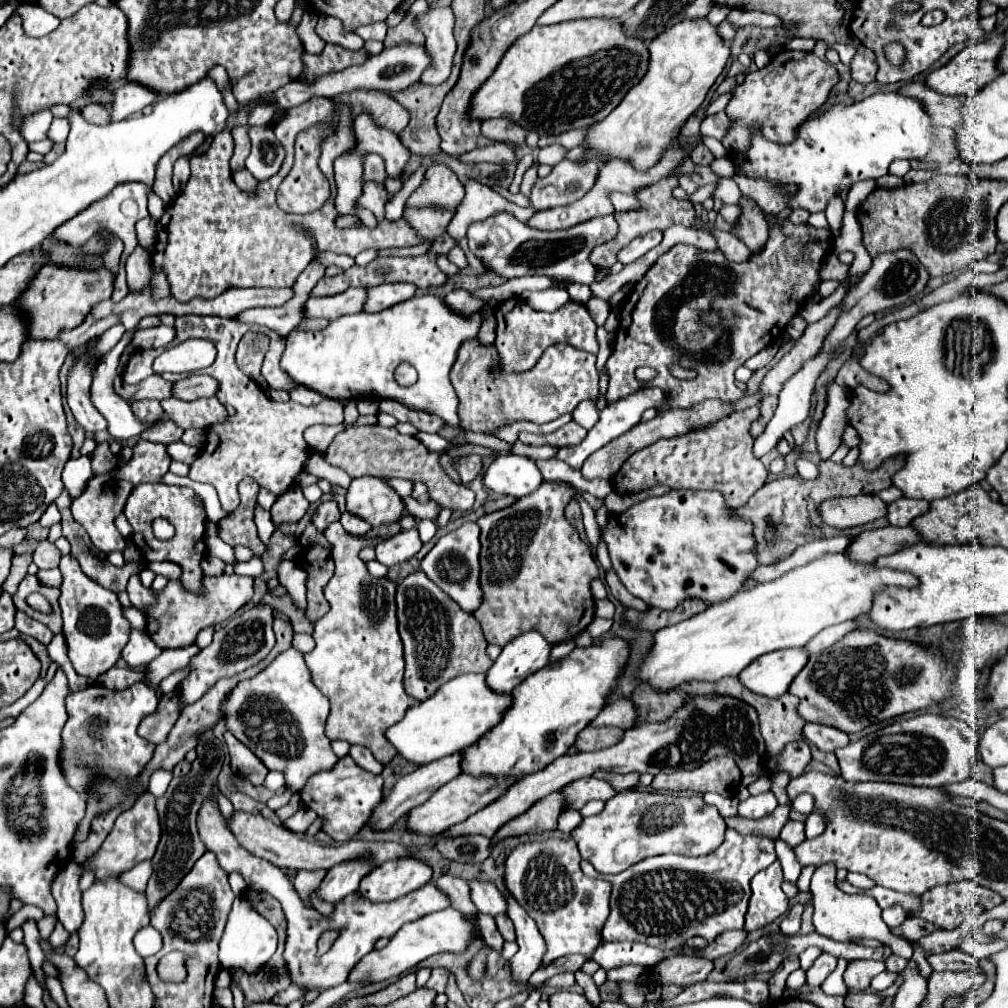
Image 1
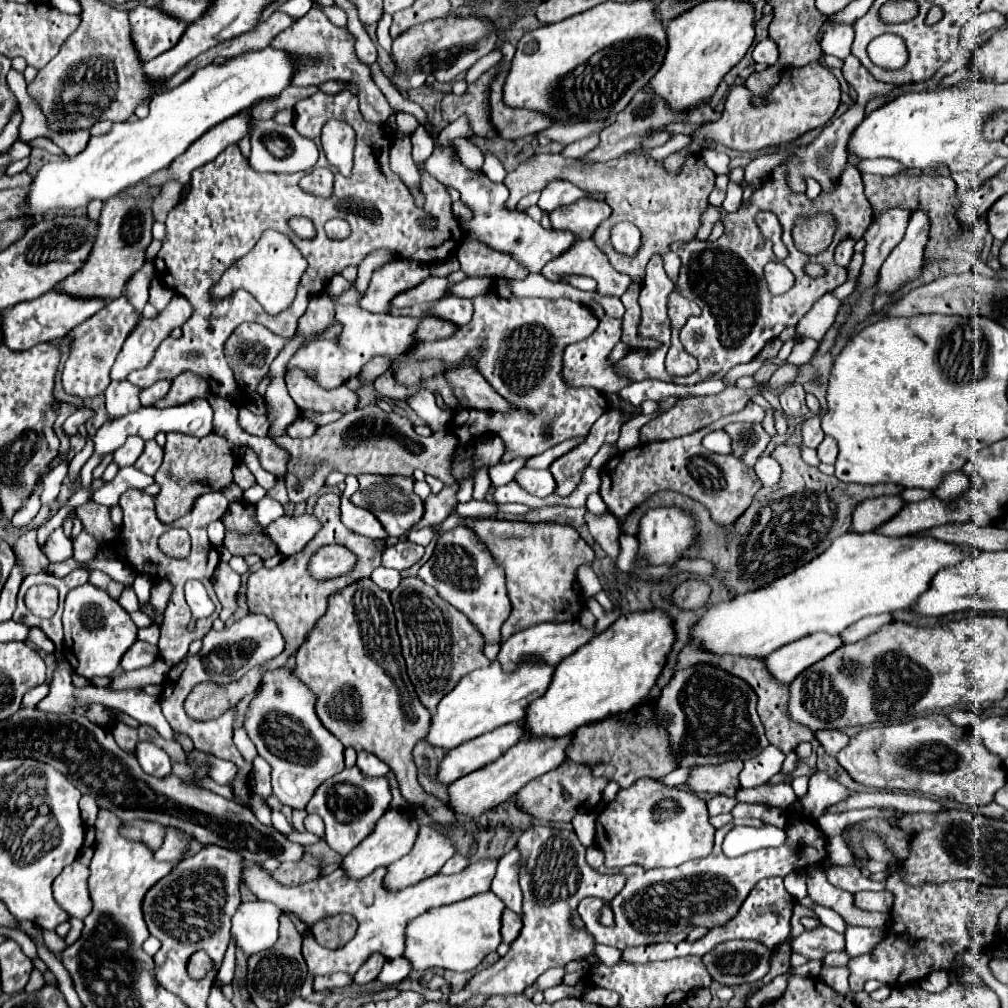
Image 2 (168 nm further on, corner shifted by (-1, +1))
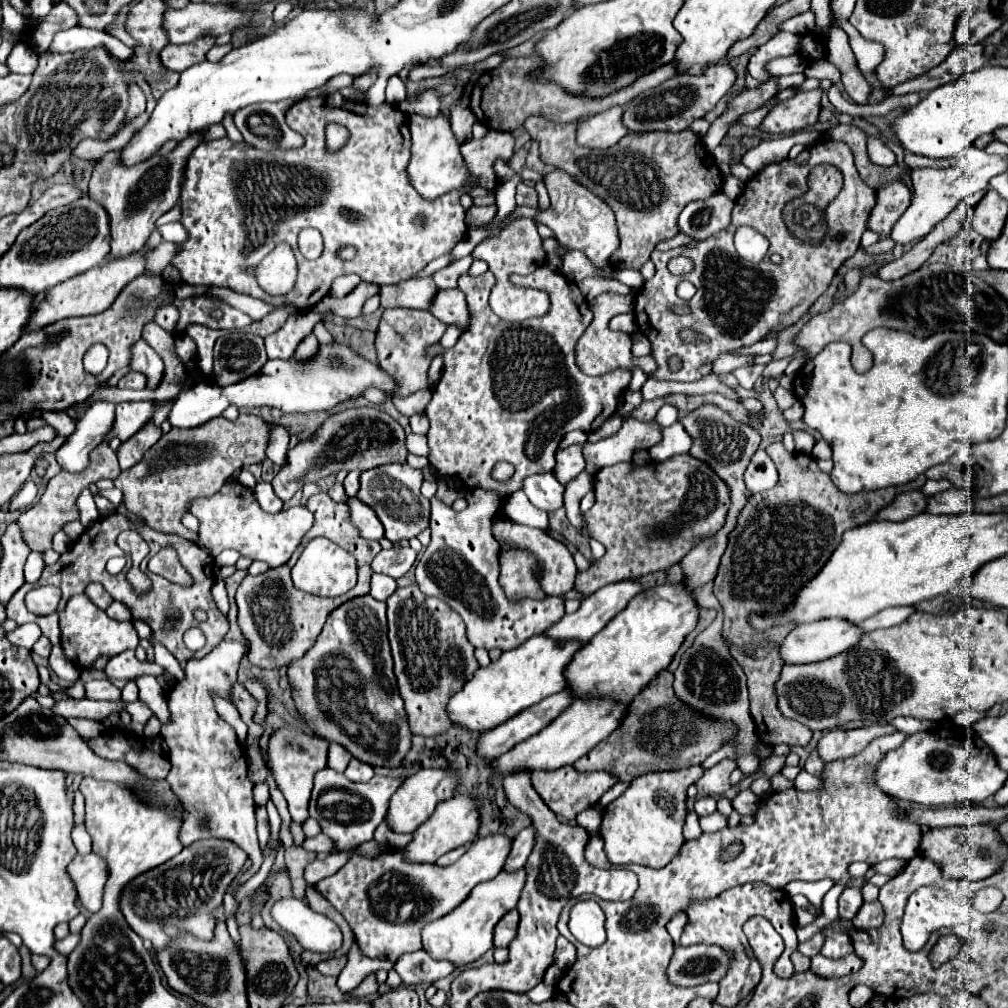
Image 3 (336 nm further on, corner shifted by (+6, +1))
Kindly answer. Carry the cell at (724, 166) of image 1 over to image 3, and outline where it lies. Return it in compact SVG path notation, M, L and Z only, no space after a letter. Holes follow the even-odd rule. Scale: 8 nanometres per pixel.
M729 174L725 178L725 182L723 182L723 194L727 194L731 200L735 200L741 190L743 190L743 182L739 178L735 178L735 176Z

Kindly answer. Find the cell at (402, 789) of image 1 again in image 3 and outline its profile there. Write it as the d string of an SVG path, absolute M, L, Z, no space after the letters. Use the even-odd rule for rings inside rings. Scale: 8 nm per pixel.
M565 688L547 700L535 704L535 708L527 708L527 712L519 712L507 720L507 724L499 724L499 728L491 728L479 738L477 754L485 758L499 758L503 752L509 752L511 746L539 734L543 726L551 724L565 708L573 704L573 690Z

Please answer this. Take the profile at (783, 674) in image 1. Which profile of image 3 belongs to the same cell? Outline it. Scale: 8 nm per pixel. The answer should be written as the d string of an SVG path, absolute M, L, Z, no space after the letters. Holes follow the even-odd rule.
M817 620L811 624L799 624L781 644L781 658L785 664L809 664L827 660L839 652L853 648L863 636L863 630L849 620Z

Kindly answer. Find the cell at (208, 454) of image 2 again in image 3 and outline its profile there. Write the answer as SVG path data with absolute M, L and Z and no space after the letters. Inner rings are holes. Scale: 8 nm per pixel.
M239 414L237 420L225 420L225 418L215 418L209 420L207 424L201 424L199 428L171 428L167 434L163 434L159 438L157 444L153 444L143 460L139 464L135 464L131 470L125 470L119 474L119 478L115 480L115 486L123 492L125 498L125 508L133 514L139 514L147 520L147 526L157 530L157 532L165 532L165 534L179 534L183 538L189 538L192 542L197 542L197 534L183 528L181 524L181 516L187 512L187 504L193 498L199 496L213 496L215 492L219 492L219 488L225 484L227 476L231 476L231 472L235 472L235 468L243 468L243 466L251 466L251 464L261 464L267 454L265 448L269 444L269 434L271 434L271 424L265 424L259 416L253 414Z

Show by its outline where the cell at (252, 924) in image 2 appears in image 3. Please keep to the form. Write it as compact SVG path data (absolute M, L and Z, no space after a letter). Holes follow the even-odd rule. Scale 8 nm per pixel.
M285 898L275 902L271 914L287 932L297 938L303 950L333 954L341 948L339 926L327 916L313 912L305 902L297 898Z

